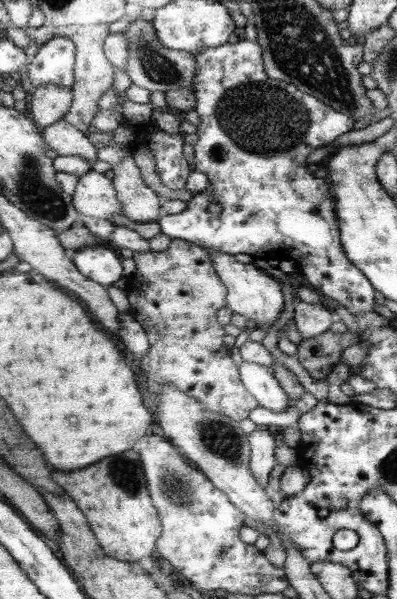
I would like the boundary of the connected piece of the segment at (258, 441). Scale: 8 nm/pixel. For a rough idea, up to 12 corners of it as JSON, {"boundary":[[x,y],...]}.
{"boundary":[[257,427],[252,442],[251,470],[267,490],[279,437]]}

